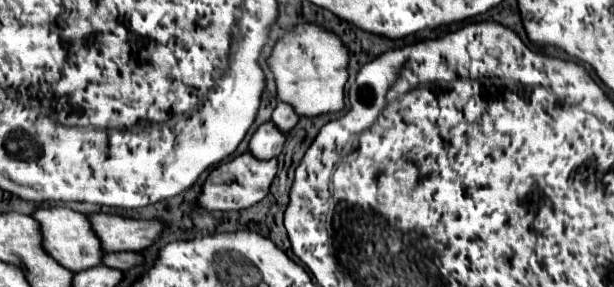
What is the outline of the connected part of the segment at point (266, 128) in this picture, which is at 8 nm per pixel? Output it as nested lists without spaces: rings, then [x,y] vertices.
[[[266,122],[254,132],[250,140],[250,152],[260,160],[270,160],[282,152],[286,138],[288,134],[282,132],[274,122]]]

